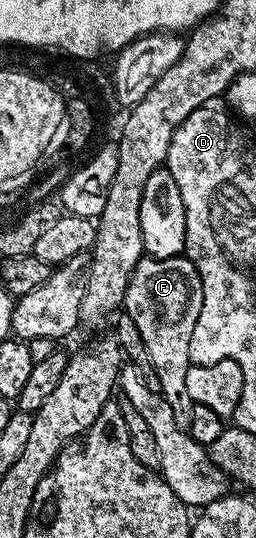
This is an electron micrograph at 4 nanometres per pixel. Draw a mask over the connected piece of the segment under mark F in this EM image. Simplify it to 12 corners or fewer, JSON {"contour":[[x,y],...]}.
{"contour":[[184,255],[141,257],[123,303],[178,427],[202,303]]}

